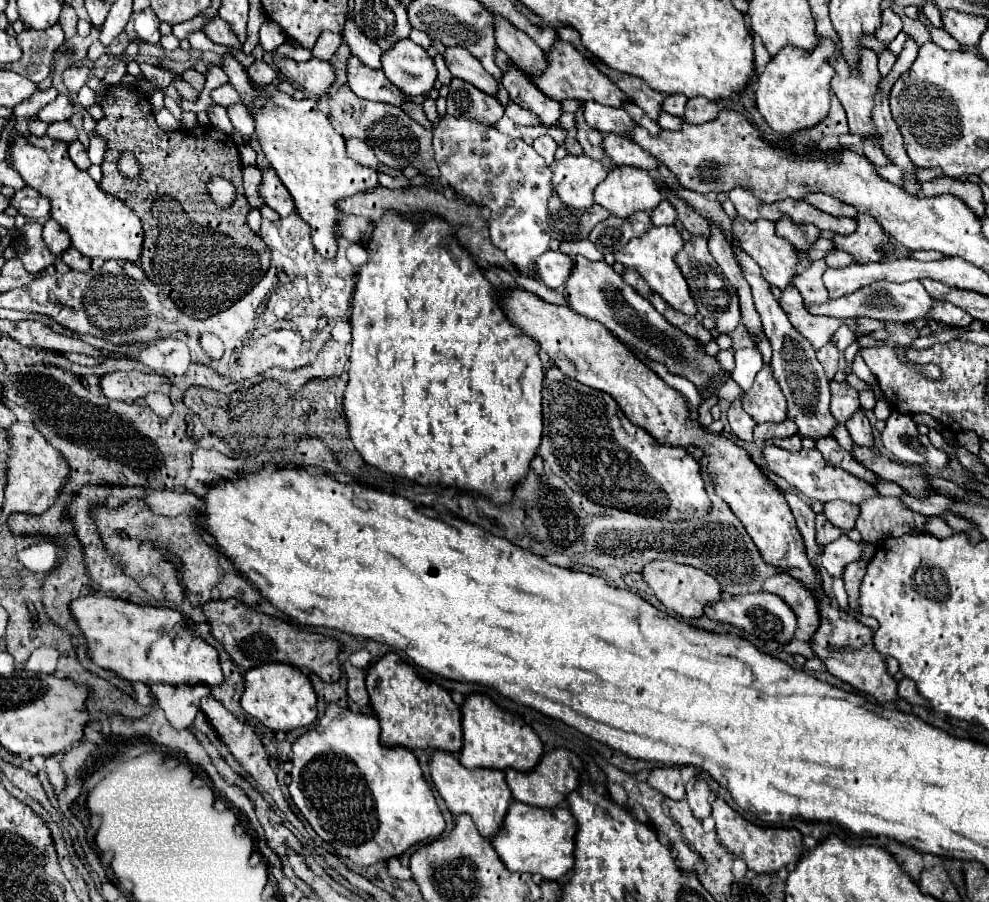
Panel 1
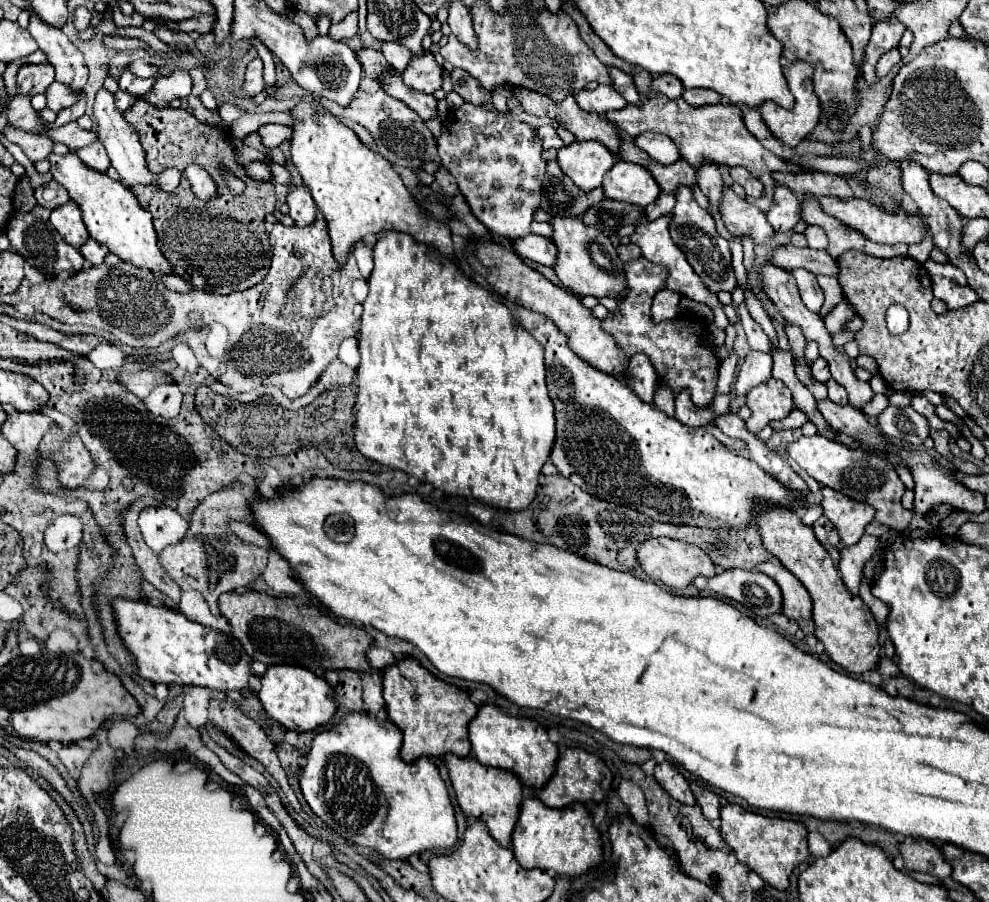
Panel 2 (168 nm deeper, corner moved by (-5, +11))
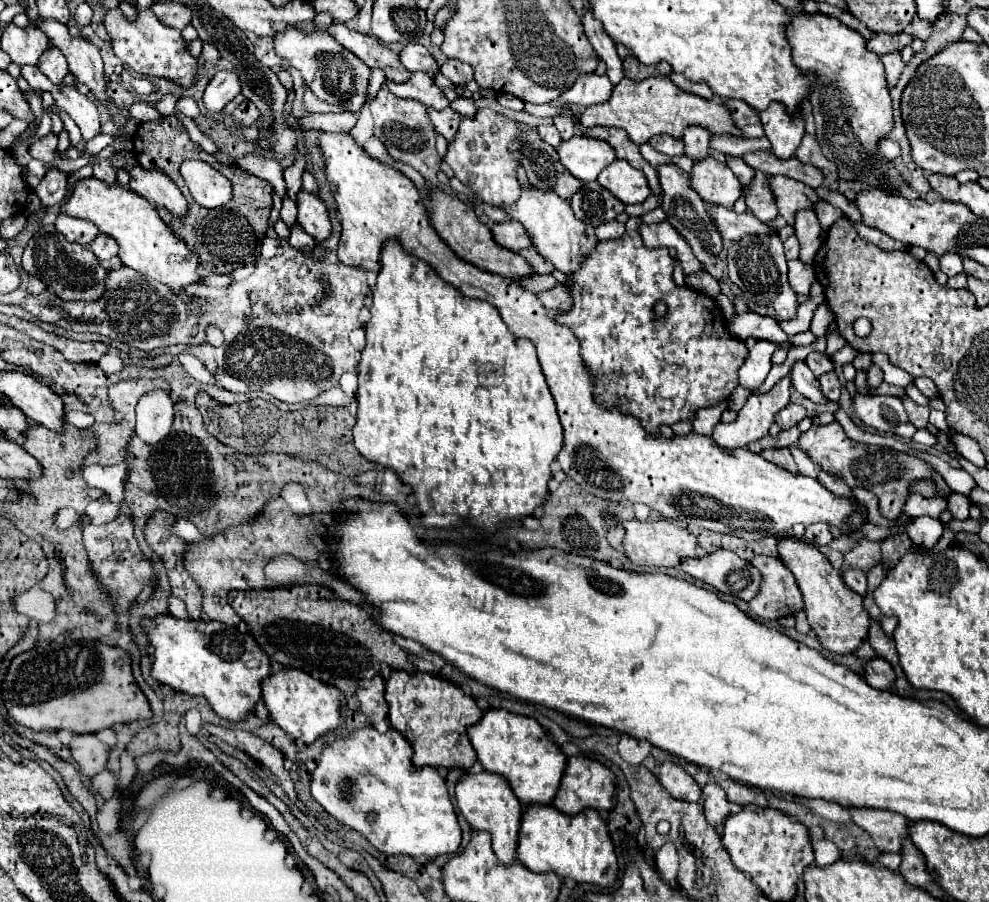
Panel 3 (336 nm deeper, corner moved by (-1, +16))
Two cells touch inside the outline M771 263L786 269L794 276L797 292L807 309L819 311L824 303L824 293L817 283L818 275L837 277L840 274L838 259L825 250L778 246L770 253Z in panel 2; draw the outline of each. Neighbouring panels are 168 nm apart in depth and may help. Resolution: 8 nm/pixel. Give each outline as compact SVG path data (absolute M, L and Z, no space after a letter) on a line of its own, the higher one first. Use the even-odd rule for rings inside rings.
M794 245L778 246L770 253L771 263L786 269L788 272L794 269L806 269L809 273L818 275L829 275L837 277L840 274L838 259L832 257L825 250L794 247Z
M802 268L794 269L791 274L794 276L797 285L797 292L799 292L801 300L807 309L812 312L819 311L825 299L824 293L817 283L817 276Z

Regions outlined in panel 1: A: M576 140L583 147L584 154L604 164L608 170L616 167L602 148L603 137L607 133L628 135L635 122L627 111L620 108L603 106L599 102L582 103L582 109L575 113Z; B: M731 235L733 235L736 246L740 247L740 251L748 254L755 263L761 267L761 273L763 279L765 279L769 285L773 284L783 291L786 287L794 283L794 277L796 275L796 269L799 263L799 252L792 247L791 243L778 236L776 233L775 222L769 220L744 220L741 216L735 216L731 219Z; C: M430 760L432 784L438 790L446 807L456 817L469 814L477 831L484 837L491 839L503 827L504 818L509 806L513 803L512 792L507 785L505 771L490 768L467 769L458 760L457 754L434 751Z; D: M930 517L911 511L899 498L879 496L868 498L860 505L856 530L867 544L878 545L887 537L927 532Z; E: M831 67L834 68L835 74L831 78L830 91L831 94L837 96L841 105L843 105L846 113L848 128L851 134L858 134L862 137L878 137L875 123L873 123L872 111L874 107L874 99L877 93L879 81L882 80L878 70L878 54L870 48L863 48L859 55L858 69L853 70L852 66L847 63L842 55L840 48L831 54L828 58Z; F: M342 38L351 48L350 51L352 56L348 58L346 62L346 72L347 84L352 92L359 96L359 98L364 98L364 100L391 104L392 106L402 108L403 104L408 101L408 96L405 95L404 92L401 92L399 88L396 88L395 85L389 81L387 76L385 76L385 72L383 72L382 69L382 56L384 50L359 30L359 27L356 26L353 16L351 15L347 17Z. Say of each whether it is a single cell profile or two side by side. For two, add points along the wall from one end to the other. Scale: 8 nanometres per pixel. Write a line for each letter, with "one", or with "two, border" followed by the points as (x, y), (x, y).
A: two, border (582, 109), (583, 120), (604, 134)
B: one
C: one
D: one
E: one
F: two, border (352, 55), (355, 55), (370, 67), (381, 69)

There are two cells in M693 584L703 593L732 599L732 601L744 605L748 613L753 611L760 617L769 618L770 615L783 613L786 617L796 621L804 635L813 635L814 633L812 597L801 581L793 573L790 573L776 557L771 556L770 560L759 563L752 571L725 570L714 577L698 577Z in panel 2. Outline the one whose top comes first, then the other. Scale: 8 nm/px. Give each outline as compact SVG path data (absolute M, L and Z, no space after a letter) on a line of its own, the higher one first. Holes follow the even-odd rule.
M773 556L756 565L755 570L764 573L779 585L783 598L782 613L794 619L804 635L813 635L815 626L812 620L812 597L801 581Z
M725 570L714 577L698 577L693 584L703 593L732 599L760 617L782 613L782 591L776 581L757 570Z

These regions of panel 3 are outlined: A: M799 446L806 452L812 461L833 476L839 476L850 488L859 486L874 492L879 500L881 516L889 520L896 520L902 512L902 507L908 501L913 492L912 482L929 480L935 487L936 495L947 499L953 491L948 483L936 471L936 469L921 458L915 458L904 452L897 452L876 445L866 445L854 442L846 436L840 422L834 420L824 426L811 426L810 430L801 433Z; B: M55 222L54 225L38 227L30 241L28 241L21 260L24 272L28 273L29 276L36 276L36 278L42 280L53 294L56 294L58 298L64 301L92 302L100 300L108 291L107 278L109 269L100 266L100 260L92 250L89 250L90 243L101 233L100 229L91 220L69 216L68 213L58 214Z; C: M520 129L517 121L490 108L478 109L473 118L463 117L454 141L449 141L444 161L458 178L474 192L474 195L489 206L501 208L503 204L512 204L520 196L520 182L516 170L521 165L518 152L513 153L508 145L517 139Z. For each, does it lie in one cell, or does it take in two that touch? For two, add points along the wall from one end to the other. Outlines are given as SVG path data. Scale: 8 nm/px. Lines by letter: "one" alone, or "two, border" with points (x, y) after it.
A: one
B: two, border (52, 225), (69, 241), (88, 247)
C: one

